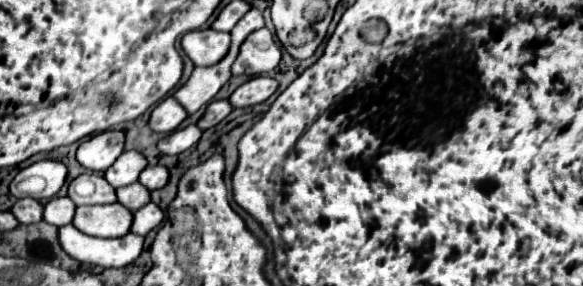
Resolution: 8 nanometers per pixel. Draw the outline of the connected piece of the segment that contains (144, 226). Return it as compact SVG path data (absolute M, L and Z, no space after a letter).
M150 202L150 204L146 204L144 208L140 208L140 210L134 212L134 222L132 222L132 228L130 228L130 230L132 230L134 234L146 236L152 228L160 226L162 218L164 218L164 212L160 210L160 206L154 204L154 202Z

